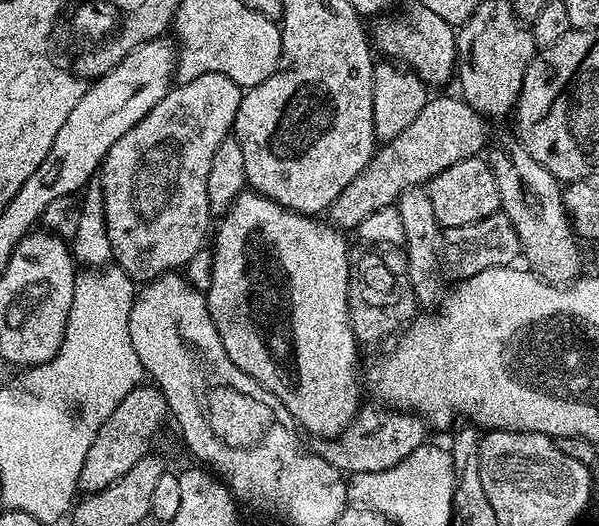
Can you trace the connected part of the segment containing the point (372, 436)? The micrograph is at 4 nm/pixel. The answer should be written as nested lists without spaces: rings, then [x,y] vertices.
[[[362,409],[359,417],[338,438],[318,441],[315,446],[316,453],[336,470],[354,475],[395,468],[395,464],[407,460],[407,456],[411,456],[415,448],[426,445],[427,423],[424,418],[418,418],[416,414],[403,410],[377,409],[381,410]]]

